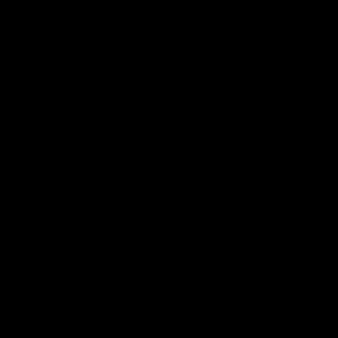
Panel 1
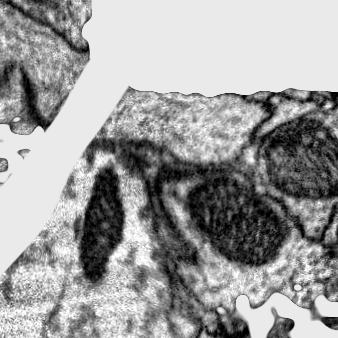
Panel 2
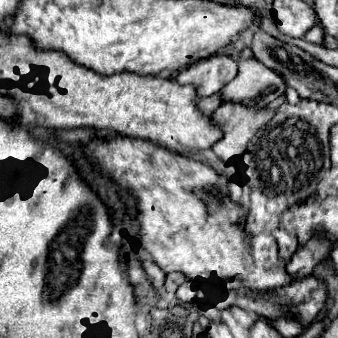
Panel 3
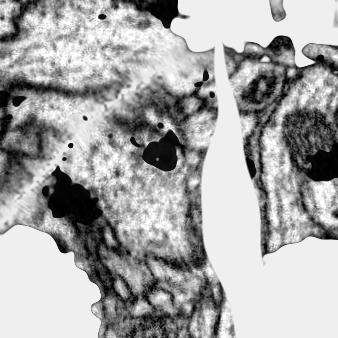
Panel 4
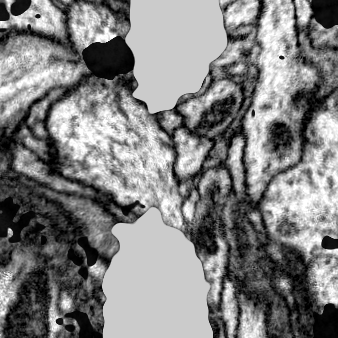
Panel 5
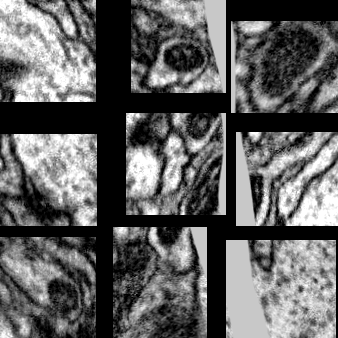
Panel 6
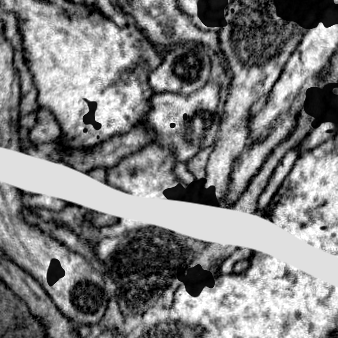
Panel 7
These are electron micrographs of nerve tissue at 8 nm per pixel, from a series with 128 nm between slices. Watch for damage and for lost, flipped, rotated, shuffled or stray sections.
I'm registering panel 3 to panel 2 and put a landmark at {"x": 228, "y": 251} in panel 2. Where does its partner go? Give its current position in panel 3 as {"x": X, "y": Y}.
{"x": 215, "y": 235}

